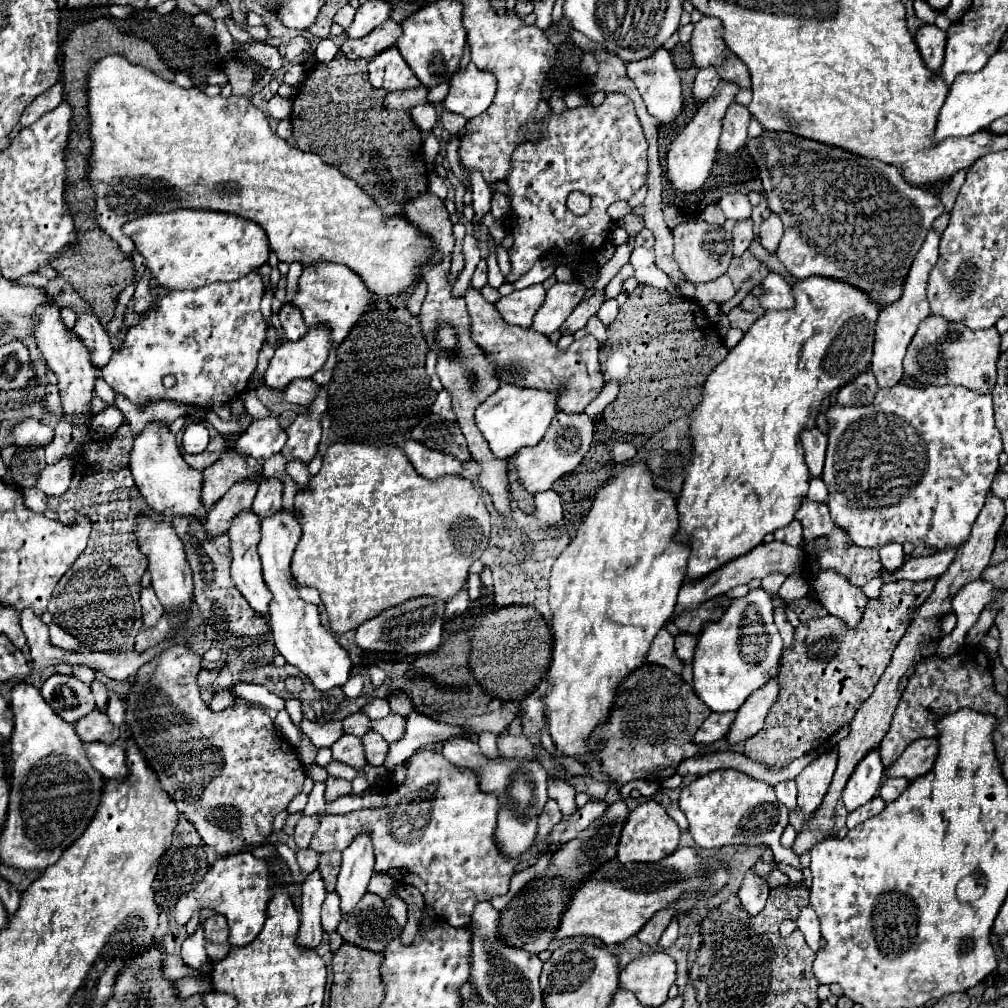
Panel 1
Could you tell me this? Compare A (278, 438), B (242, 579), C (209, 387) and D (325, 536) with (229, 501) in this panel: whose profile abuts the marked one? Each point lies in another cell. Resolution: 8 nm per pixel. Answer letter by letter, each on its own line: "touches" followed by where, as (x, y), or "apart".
A: apart
B: touches (235, 517)
C: apart
D: apart

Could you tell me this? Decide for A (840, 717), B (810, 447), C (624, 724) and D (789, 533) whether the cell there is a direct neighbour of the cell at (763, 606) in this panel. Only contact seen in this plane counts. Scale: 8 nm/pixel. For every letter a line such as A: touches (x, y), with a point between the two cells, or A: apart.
A: touches (780, 662)
B: apart
C: touches (701, 700)
D: apart

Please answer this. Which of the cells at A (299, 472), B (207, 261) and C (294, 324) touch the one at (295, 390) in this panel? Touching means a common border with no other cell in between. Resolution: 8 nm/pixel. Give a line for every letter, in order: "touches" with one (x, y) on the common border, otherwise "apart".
A: apart
B: apart
C: apart

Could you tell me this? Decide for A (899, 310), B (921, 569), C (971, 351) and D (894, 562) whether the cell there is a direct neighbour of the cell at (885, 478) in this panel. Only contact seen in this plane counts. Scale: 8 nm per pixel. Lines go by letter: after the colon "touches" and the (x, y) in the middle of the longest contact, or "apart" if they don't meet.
A: touches (891, 386)
B: touches (946, 548)
C: touches (957, 385)
D: touches (891, 542)

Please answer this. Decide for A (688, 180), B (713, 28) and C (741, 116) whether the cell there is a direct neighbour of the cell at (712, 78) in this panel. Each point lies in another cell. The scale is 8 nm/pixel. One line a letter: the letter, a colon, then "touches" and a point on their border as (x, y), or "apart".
A: touches (711, 93)
B: touches (715, 70)
C: apart

